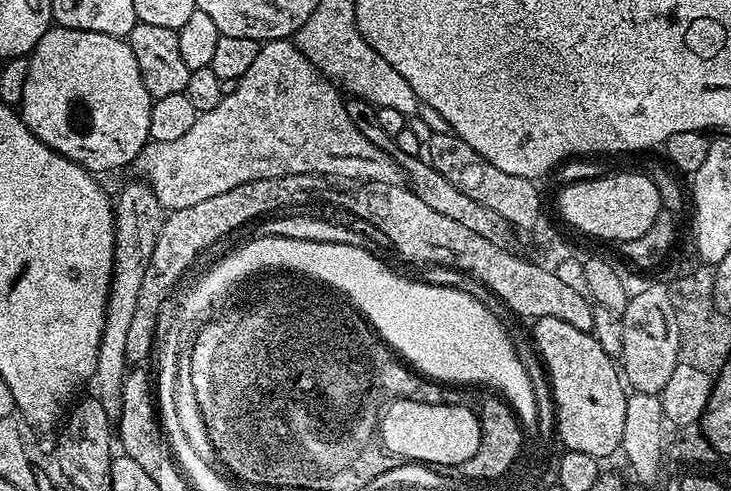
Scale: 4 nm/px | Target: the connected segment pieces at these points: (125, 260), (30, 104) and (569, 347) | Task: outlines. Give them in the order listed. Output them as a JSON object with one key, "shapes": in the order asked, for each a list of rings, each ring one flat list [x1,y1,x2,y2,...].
{"shapes":[[[136,178,133,184,128,184,120,192,120,197,115,197,114,211,116,214,116,249,114,250,114,266,112,267,112,288,108,291,108,306,104,319,102,342,98,352,98,366,88,383,88,390,102,403,106,414,111,420,119,419,122,404,124,402,124,386,128,373,128,363,124,351,126,350,126,334,129,331,130,322,133,321,134,310,137,309,138,292,142,288,142,278,146,274,146,268,154,254,155,242,164,225,166,209,158,202,154,190,143,179]],[[53,26,28,56,26,86,22,86,22,98,18,105,20,117,38,139,58,154,70,158,93,174,108,172,111,168,124,168,133,163,150,142,150,110,152,96,142,82,134,50,127,39,87,32,77,28]],[[542,318,531,325,531,339,534,347,548,369,548,378,552,382,552,399,554,401,554,428,560,432,560,440,569,452,581,452,597,458,605,458,612,451,619,449,623,442,626,402,629,393,625,381,618,371,614,360,602,350,591,332,583,332,562,318]]]}

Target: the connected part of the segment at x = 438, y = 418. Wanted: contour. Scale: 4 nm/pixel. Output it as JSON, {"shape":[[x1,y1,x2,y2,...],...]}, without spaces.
{"shape":[[394,402,384,409,380,417,378,439,386,452,392,452,404,462,419,462,429,466,443,466,448,460,464,460,464,456,472,456,472,448,479,448,476,444,476,420,464,408,453,410,425,410,424,404,404,404]]}

